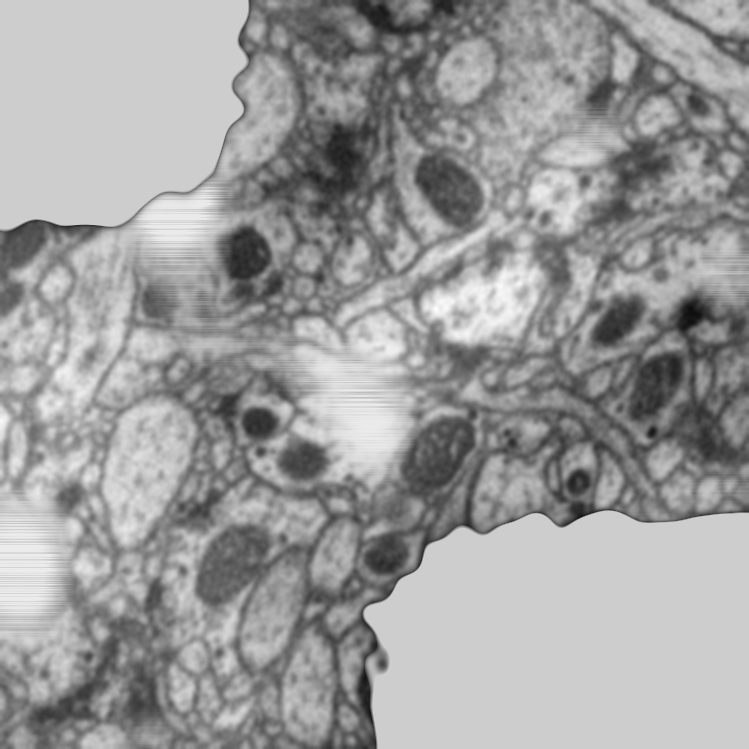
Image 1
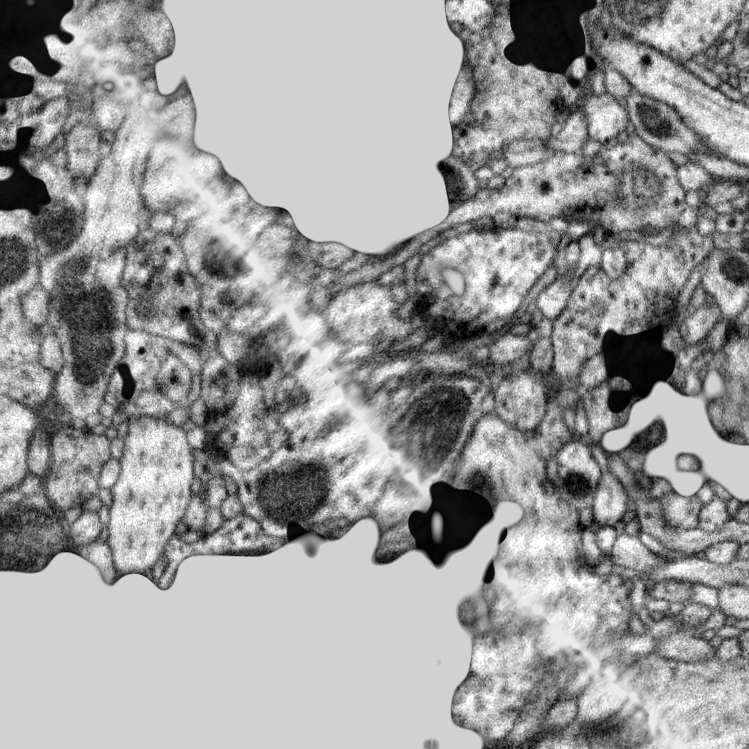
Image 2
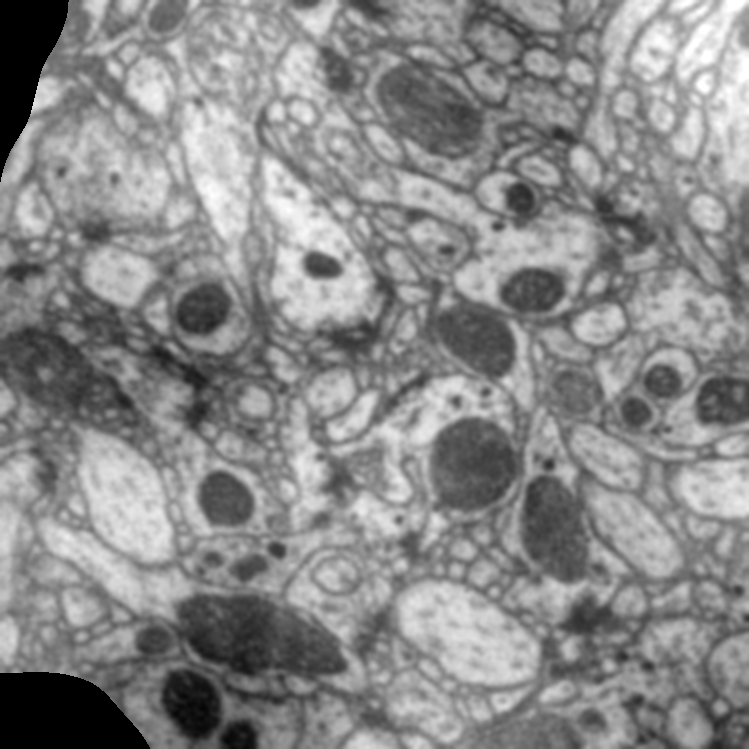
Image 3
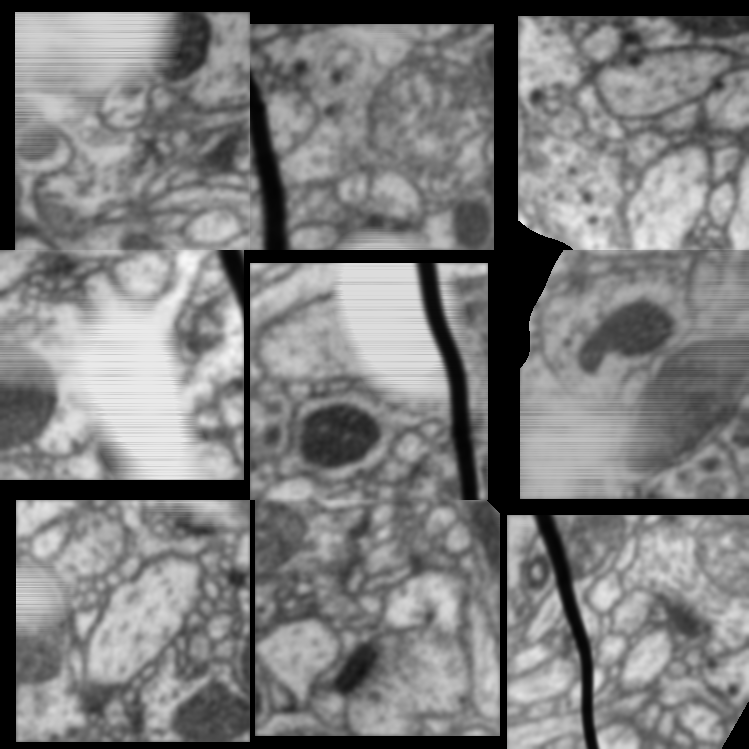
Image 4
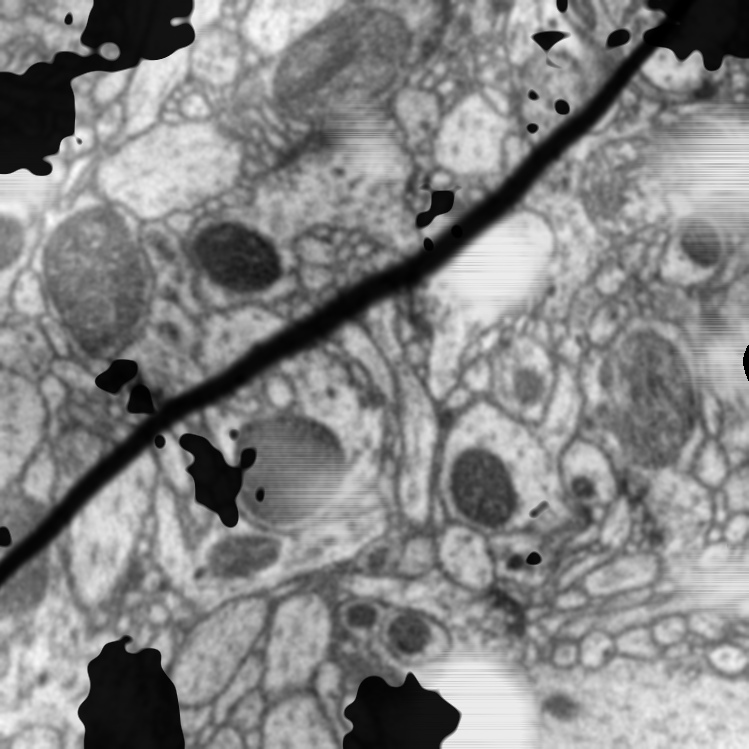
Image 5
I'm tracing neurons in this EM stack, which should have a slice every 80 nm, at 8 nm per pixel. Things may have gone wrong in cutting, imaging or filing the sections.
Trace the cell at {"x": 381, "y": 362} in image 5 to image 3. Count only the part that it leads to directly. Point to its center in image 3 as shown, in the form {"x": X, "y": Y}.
{"x": 357, "y": 418}

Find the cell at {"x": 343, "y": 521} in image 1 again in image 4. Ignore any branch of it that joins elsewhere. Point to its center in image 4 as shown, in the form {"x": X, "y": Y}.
{"x": 740, "y": 99}

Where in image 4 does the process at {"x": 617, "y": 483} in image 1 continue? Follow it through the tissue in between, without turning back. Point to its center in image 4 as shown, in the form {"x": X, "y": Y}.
{"x": 551, "y": 610}

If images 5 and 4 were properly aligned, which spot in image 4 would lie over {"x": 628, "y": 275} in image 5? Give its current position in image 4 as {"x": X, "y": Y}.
{"x": 373, "y": 210}

